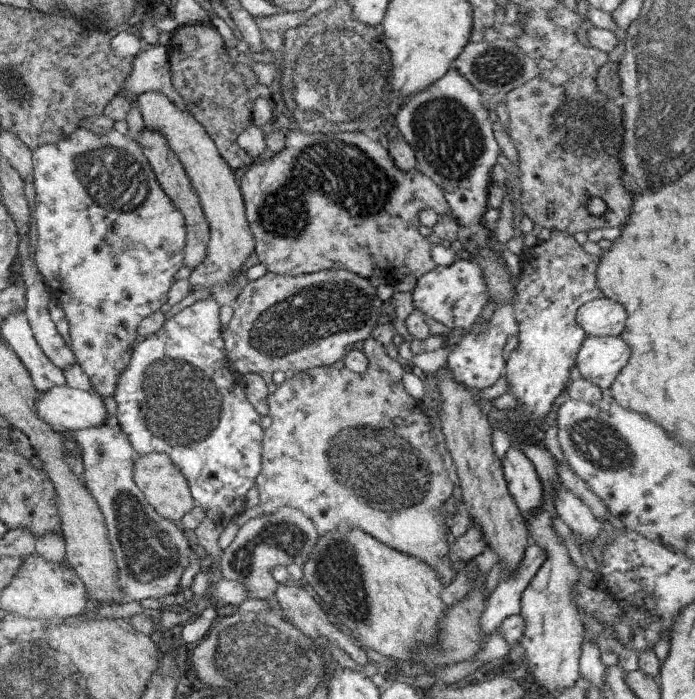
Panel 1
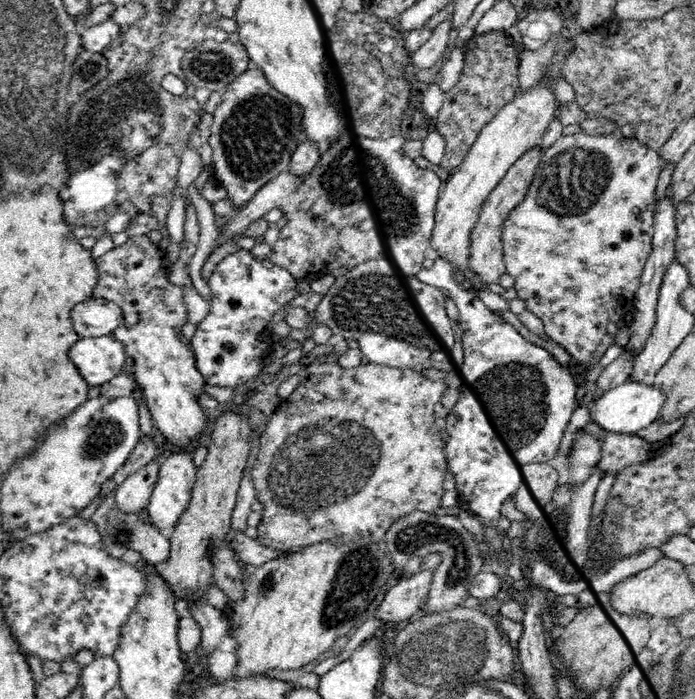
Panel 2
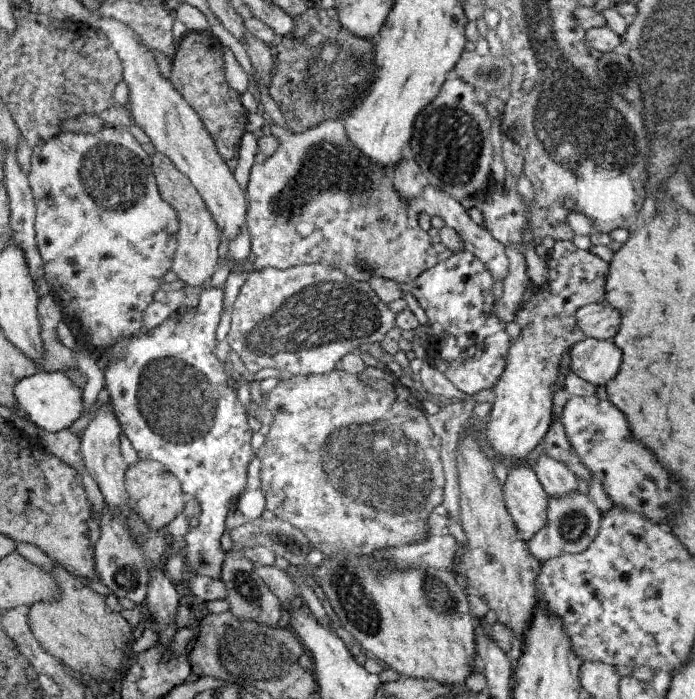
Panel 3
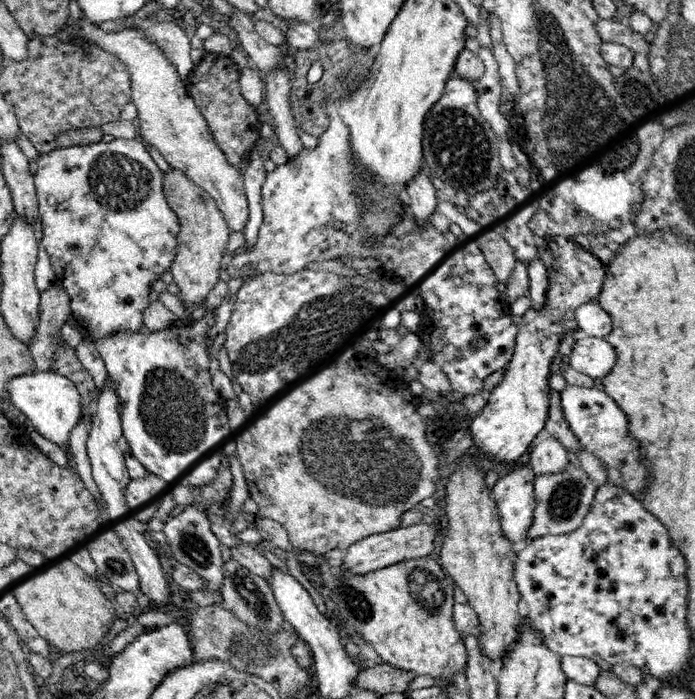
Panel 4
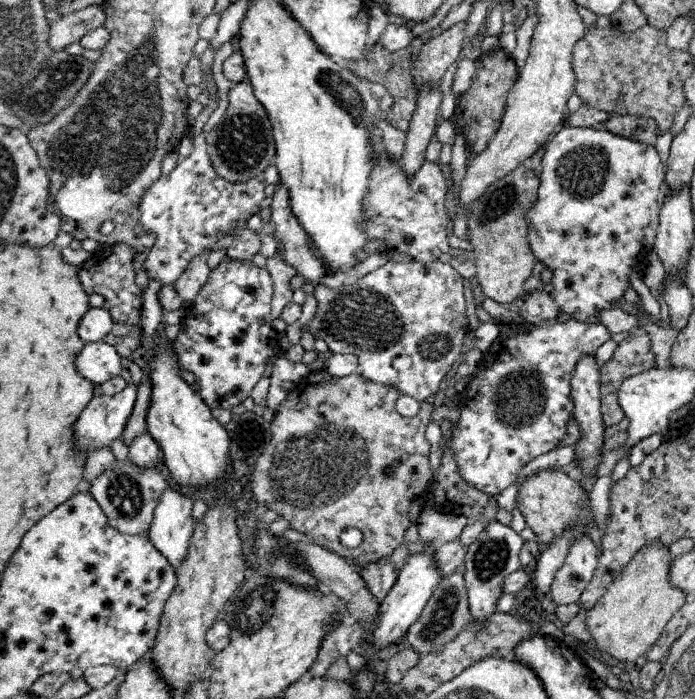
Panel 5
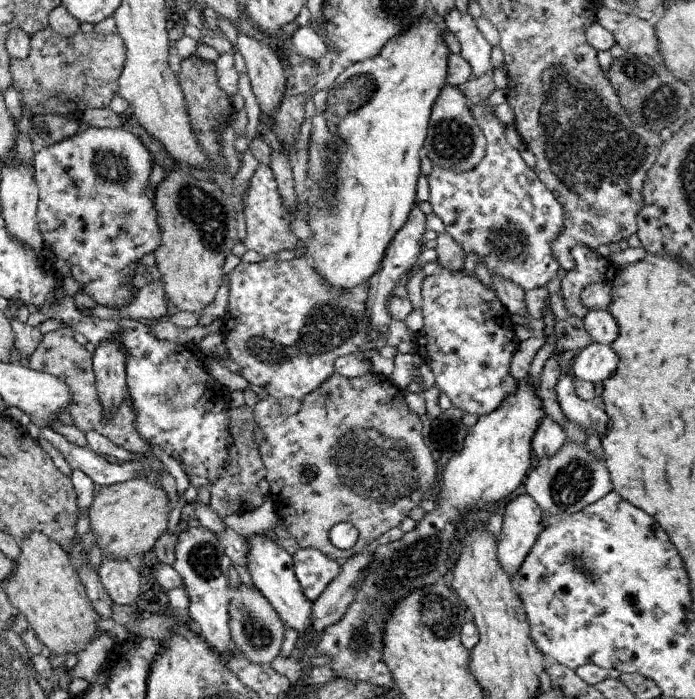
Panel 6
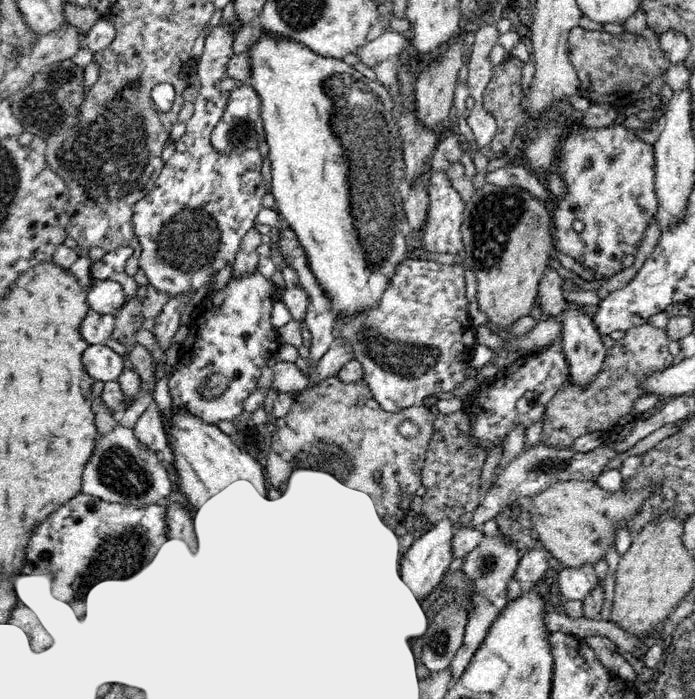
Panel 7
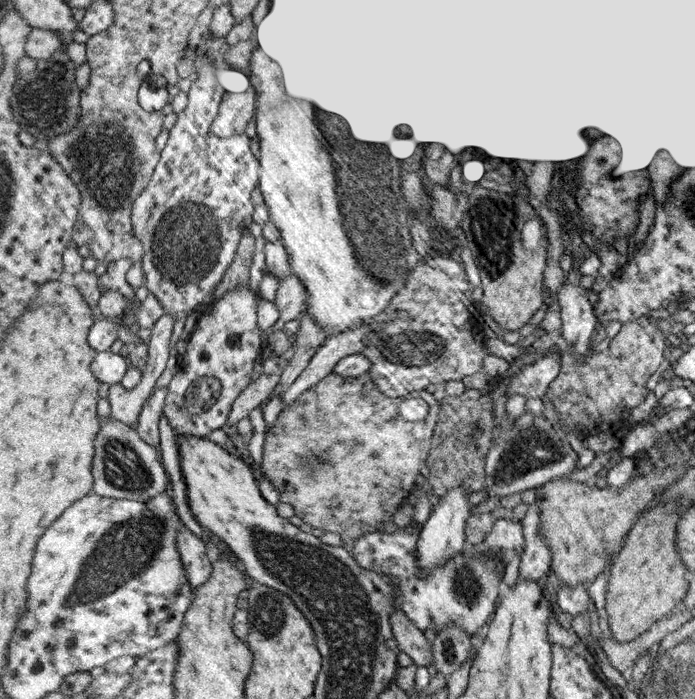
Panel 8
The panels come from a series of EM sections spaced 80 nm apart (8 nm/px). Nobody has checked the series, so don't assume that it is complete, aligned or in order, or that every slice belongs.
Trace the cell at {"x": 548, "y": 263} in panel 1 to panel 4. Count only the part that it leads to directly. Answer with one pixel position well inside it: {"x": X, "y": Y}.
{"x": 516, "y": 410}

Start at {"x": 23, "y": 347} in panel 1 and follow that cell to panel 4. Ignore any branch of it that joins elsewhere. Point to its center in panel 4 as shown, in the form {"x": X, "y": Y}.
{"x": 19, "y": 304}

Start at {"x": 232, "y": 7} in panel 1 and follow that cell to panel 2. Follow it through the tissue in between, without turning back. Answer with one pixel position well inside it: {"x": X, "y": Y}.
{"x": 430, "y": 54}

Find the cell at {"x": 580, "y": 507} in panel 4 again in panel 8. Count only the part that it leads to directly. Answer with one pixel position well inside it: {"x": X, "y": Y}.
{"x": 123, "y": 467}

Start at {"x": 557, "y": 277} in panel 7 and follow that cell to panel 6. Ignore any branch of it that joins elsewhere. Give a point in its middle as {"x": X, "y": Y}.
{"x": 149, "y": 304}

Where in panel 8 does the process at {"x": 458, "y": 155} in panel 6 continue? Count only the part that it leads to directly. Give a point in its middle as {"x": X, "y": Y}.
{"x": 238, "y": 107}

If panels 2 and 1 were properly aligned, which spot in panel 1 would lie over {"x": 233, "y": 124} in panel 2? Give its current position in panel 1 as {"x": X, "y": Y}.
{"x": 471, "y": 129}

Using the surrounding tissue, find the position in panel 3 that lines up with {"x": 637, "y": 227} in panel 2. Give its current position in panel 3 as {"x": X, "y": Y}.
{"x": 49, "y": 223}

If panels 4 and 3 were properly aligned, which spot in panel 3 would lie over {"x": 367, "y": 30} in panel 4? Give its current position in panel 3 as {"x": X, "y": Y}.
{"x": 360, "y": 31}

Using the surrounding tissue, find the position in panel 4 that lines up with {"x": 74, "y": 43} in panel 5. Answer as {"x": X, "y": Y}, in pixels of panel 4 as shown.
{"x": 636, "y": 59}

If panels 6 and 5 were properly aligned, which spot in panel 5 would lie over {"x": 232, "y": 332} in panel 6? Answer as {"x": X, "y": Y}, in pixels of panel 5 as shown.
{"x": 462, "y": 332}

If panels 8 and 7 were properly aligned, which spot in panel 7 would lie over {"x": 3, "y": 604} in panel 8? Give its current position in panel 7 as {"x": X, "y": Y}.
{"x": 0, "y": 604}

